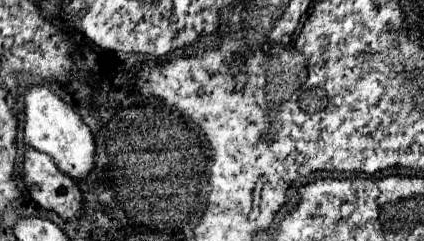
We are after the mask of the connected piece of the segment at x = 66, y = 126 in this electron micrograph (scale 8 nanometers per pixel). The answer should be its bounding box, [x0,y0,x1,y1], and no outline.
[25,87,95,181]

